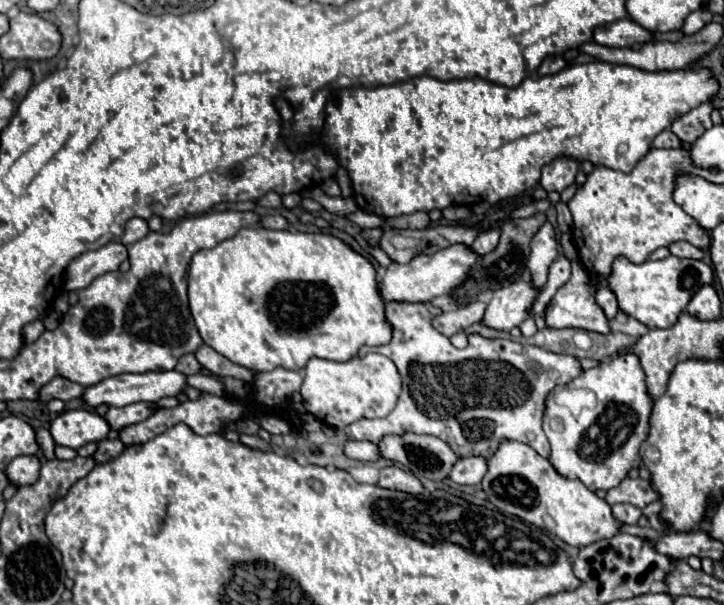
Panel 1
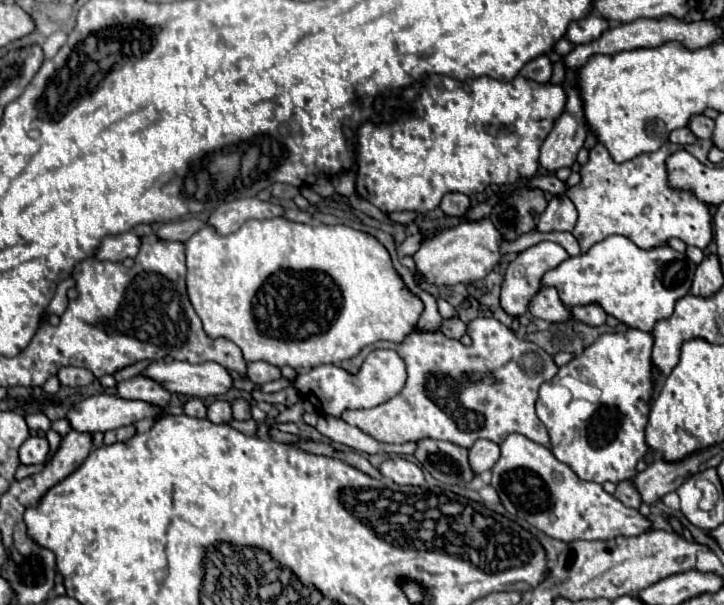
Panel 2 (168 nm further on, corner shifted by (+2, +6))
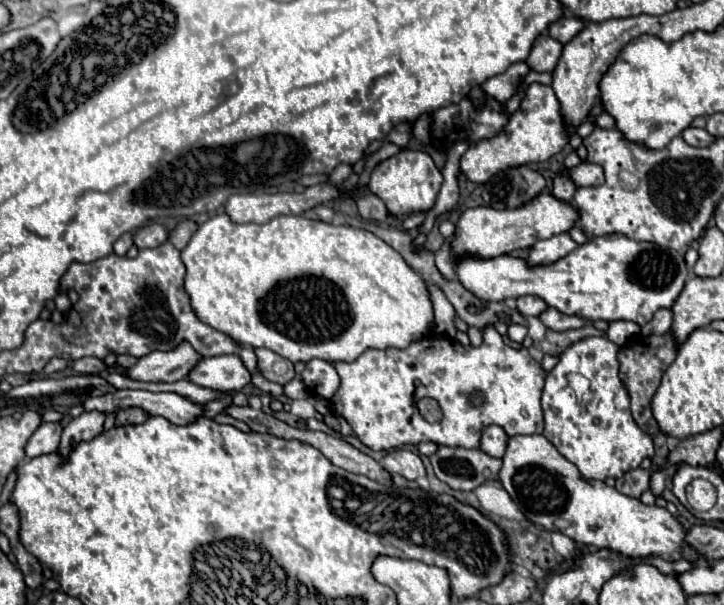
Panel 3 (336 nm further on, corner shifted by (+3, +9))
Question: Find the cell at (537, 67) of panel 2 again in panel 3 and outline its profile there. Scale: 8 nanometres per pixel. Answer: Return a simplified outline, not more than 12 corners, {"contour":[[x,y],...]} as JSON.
{"contour":[[527,62],[509,66],[481,88],[499,102],[511,98],[531,70]]}

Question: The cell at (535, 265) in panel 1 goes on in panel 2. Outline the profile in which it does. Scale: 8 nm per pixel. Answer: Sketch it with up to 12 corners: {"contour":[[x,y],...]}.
{"contour":[[566,195],[550,199],[538,231],[572,231],[578,211]]}

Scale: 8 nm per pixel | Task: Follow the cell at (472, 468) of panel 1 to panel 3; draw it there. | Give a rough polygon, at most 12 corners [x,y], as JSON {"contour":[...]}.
{"contour":[[487,426],[479,448],[493,458],[501,458],[507,442],[505,430]]}

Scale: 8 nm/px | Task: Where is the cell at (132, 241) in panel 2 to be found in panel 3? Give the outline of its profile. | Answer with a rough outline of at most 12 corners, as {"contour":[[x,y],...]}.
{"contour":[[161,224],[135,232],[137,248],[153,248],[167,240]]}

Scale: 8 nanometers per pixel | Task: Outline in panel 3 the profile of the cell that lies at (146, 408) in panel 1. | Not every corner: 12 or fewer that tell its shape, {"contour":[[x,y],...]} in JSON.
{"contour":[[187,342],[127,370],[139,382],[185,380],[201,356]]}

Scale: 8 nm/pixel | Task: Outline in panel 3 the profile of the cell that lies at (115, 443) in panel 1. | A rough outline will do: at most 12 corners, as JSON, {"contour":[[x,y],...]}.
{"contour":[[121,410],[115,426],[135,426],[149,416],[143,410]]}

